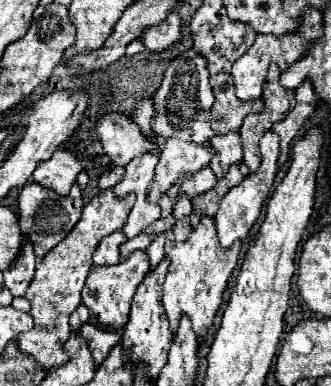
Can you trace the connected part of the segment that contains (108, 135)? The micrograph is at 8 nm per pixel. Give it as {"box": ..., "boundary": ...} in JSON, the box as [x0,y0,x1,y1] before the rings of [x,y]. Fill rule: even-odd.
{"box":[95,113,153,167],"boundary":[[[121,113],[99,115],[95,121],[95,131],[105,153],[109,155],[113,165],[119,167],[127,165],[127,161],[131,161],[133,157],[153,149],[153,145],[137,129],[137,125]]]}

